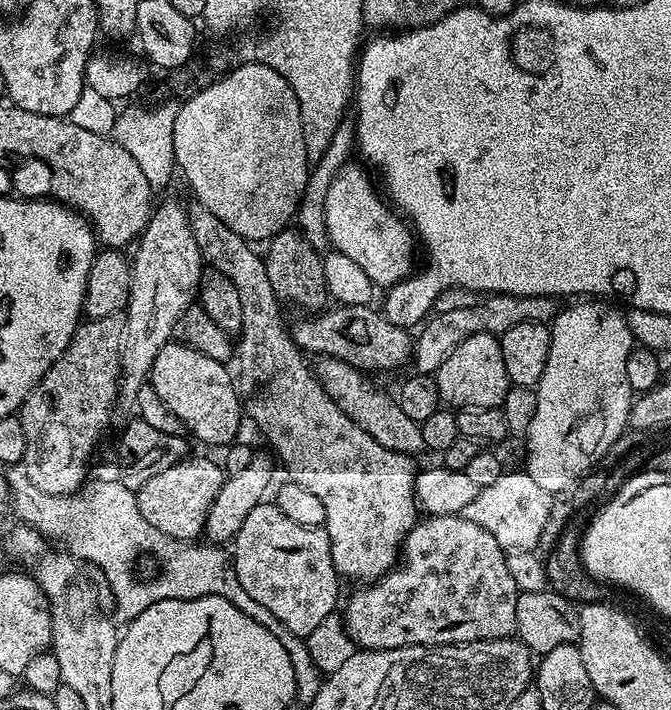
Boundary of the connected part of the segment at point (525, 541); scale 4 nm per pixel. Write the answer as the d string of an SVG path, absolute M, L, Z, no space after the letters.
M505 474L498 478L498 482L481 488L479 494L474 498L474 502L465 506L462 515L470 522L478 522L478 526L482 526L482 530L490 530L490 534L494 534L494 538L498 538L498 546L502 546L508 552L531 552L537 547L539 535L544 531L546 520L550 517L552 503L551 499L546 498L542 486L538 486L538 482L534 482L534 478L530 478L526 474L520 474L520 476Z

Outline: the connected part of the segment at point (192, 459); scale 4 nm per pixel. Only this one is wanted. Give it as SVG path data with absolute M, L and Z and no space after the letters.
M189 455L170 466L170 470L154 474L150 482L135 489L138 510L142 510L142 518L146 518L154 530L162 530L162 534L170 539L195 541L204 531L204 523L214 506L214 498L218 498L218 490L222 490L225 479L226 473L217 461L215 464L204 456Z

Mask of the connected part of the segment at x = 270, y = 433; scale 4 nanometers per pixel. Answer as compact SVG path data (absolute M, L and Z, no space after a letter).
M192 202L187 205L188 221L190 222L190 232L194 234L194 242L198 242L198 250L200 258L205 265L213 272L221 272L226 274L226 278L230 278L234 282L234 286L238 289L238 299L242 302L242 331L238 336L238 360L240 356L240 376L238 372L238 391L242 401L243 411L260 427L260 432L266 439L272 443L271 451L274 453L275 459L284 463L284 468L288 471L287 479L293 484L303 486L304 489L310 490L310 494L314 494L322 501L322 506L326 506L326 518L324 519L324 529L328 532L330 538L330 554L334 558L334 566L336 567L336 575L348 580L360 580L356 582L371 582L380 580L387 572L391 572L397 567L398 557L401 555L404 547L404 540L410 534L410 530L418 522L418 505L416 503L416 473L418 471L417 462L413 457L407 456L405 452L395 452L394 450L386 450L386 446L382 446L382 442L374 442L374 438L370 438L370 434L366 434L366 430L362 430L362 426L358 426L347 416L340 407L335 404L330 398L330 394L326 394L326 390L321 386L320 381L316 379L313 369L310 364L307 364L305 353L301 352L300 347L292 341L292 333L289 325L284 325L284 320L280 317L280 308L282 309L282 301L274 294L274 286L270 286L270 278L266 274L266 266L264 265L264 257L258 251L255 252L253 245L249 241L243 240L234 230L230 230L230 226L226 226L226 222L222 222L222 218L218 218L218 214L210 214L210 210L206 210L206 206Z

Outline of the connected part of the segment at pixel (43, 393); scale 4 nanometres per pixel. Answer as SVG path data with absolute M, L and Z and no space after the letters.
M120 312L109 317L85 319L72 336L70 346L46 370L34 390L28 392L18 413L22 431L26 433L26 454L22 467L26 478L46 494L71 496L85 487L88 463L96 452L96 443L104 436L112 420L112 407L118 404L120 382L120 343L124 337L124 317Z

